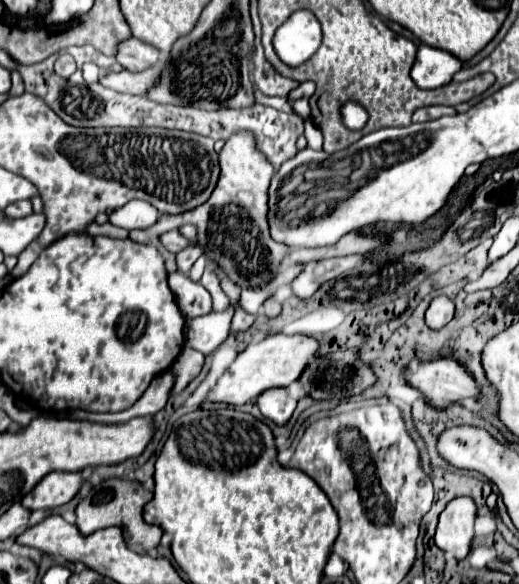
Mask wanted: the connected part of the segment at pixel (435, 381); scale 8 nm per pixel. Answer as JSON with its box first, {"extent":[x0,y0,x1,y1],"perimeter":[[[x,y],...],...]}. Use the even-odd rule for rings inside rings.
{"extent":[404,359,480,411],"perimeter":[[[432,359],[432,361],[420,361],[414,369],[408,367],[404,371],[404,379],[408,381],[408,385],[412,385],[416,391],[420,391],[426,399],[426,403],[432,409],[444,411],[452,405],[458,405],[462,399],[478,399],[480,397],[480,387],[474,381],[472,373],[466,369],[466,365],[462,365],[456,359]]]}

